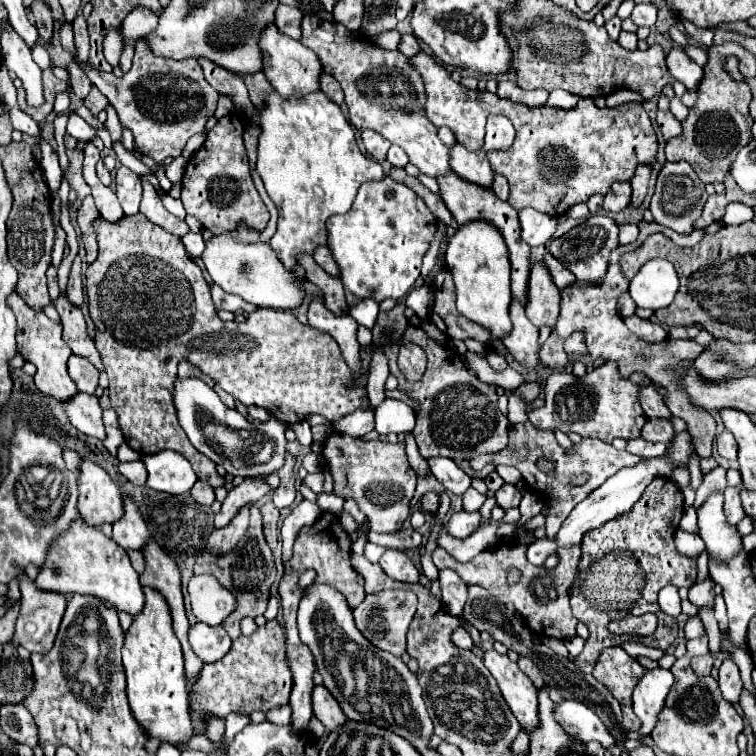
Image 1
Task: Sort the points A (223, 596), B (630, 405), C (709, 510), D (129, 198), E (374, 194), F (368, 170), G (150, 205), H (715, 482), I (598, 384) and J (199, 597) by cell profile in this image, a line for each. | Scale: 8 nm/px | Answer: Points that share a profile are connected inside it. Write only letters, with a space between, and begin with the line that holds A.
A J
B I
C
D
E
F
G
H

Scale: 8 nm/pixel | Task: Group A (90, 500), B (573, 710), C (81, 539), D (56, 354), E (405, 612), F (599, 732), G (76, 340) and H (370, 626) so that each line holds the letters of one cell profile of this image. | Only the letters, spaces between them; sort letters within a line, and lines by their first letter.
A
B F
C
D
E H
G

